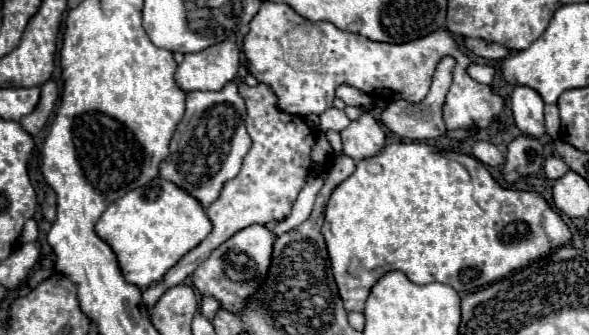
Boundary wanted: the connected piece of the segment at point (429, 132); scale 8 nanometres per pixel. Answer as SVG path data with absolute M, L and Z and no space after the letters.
M444 56L438 66L436 66L436 72L434 72L434 80L432 80L432 88L426 96L424 102L420 104L410 104L406 100L396 100L396 102L390 102L386 106L386 110L382 110L378 114L378 122L388 126L394 134L398 134L400 138L408 138L408 140L430 140L430 138L438 138L446 132L446 126L444 122L440 120L440 104L444 104L444 96L452 84L452 70L454 70L454 58L450 56Z

